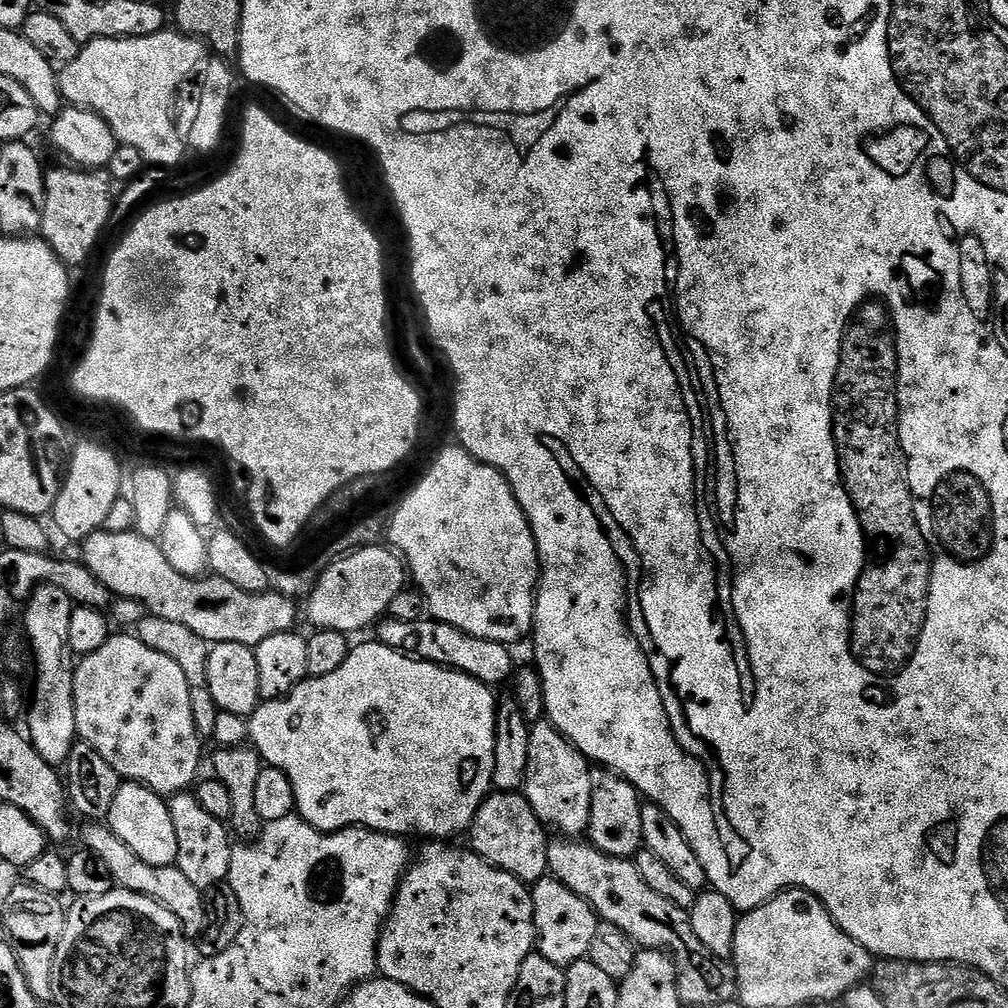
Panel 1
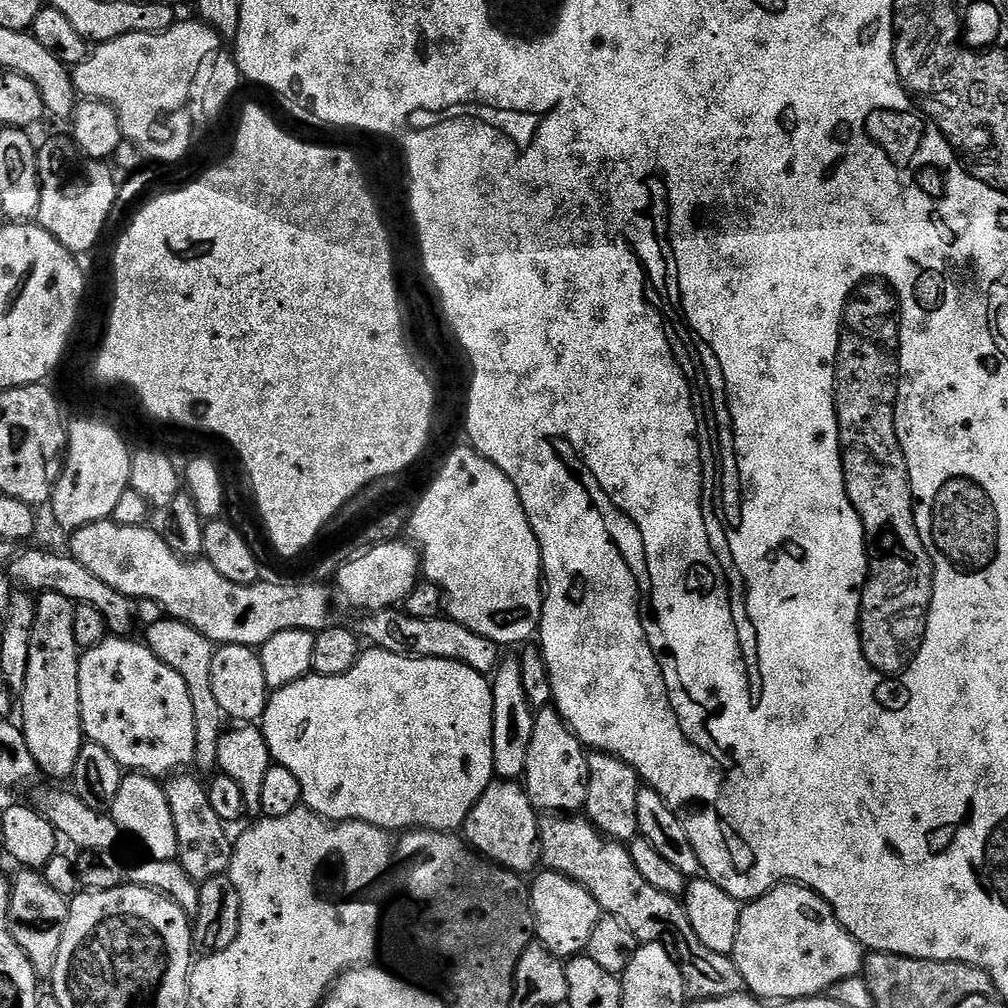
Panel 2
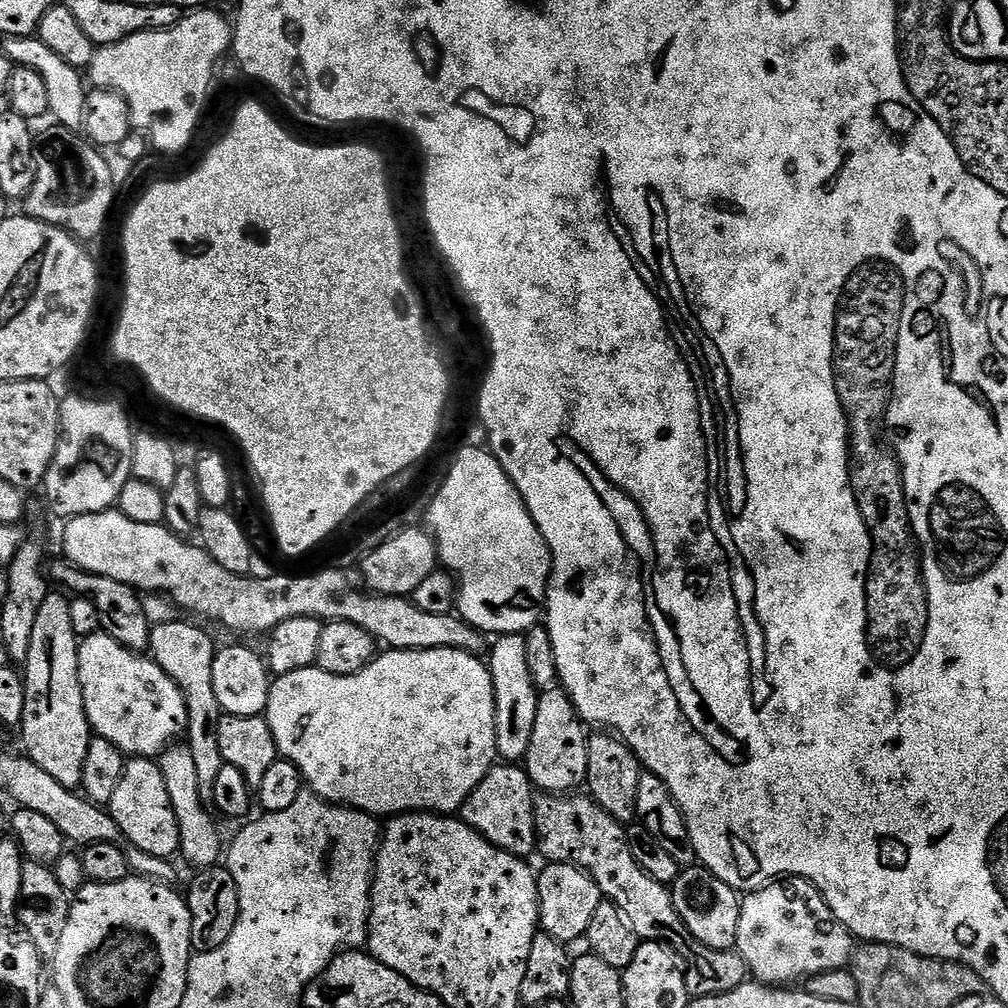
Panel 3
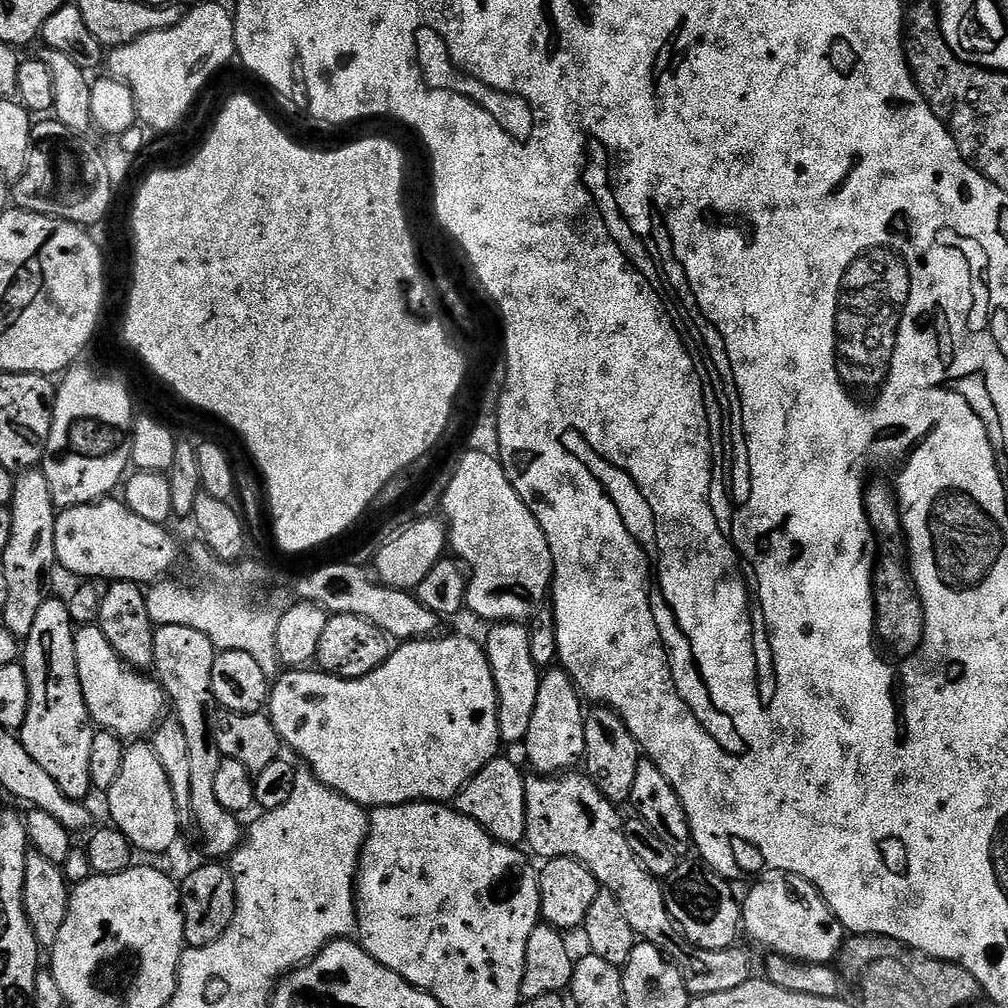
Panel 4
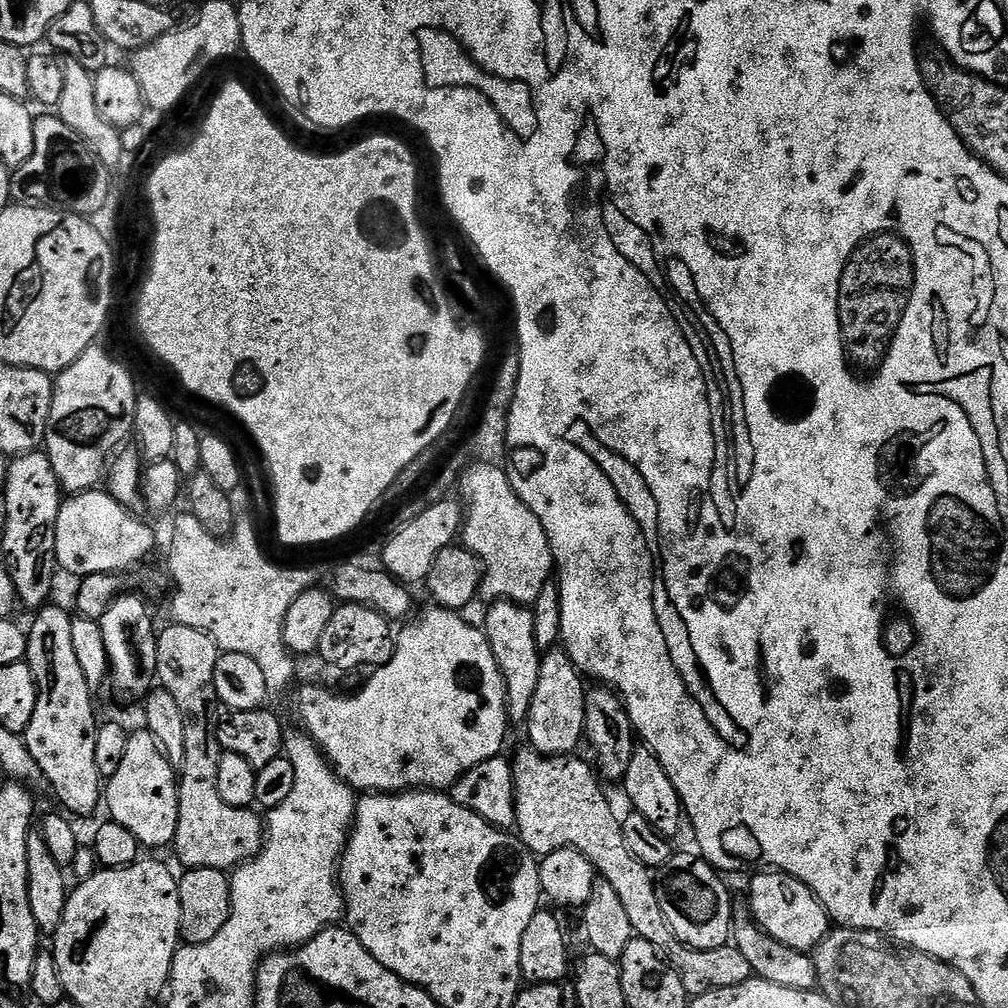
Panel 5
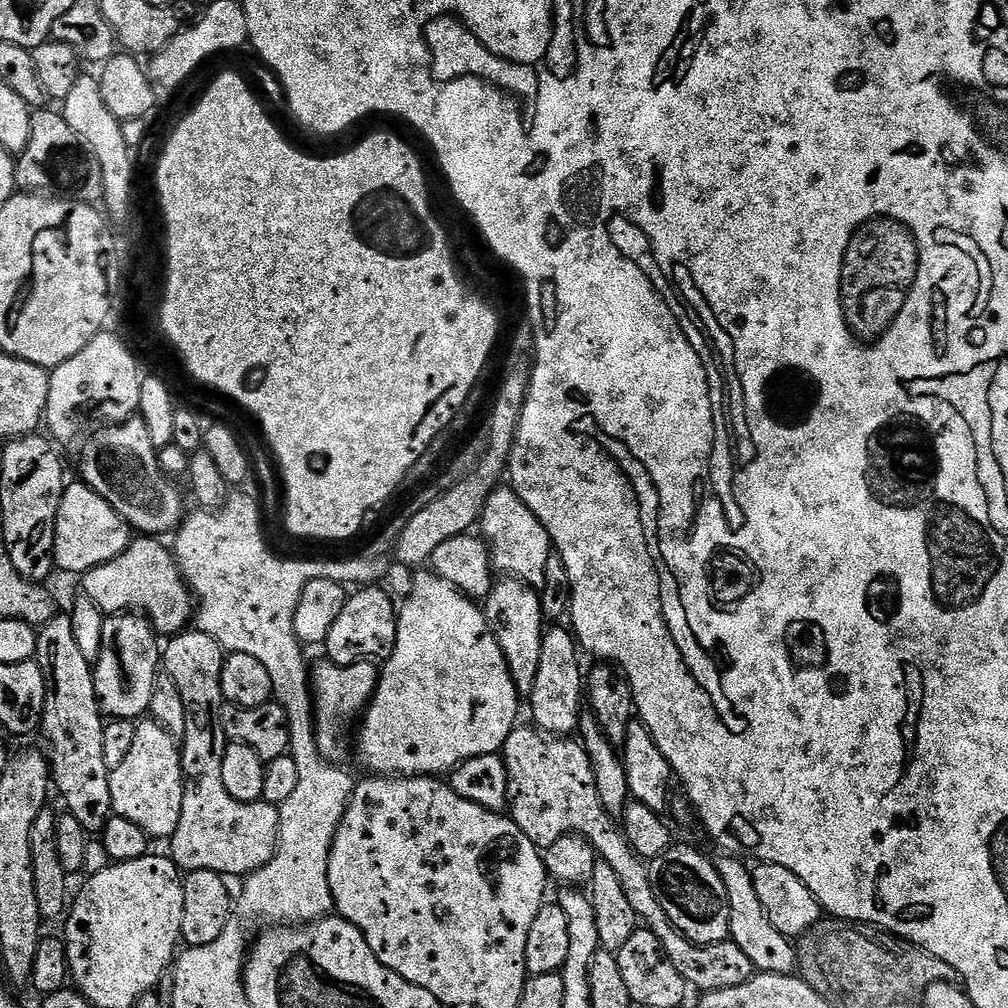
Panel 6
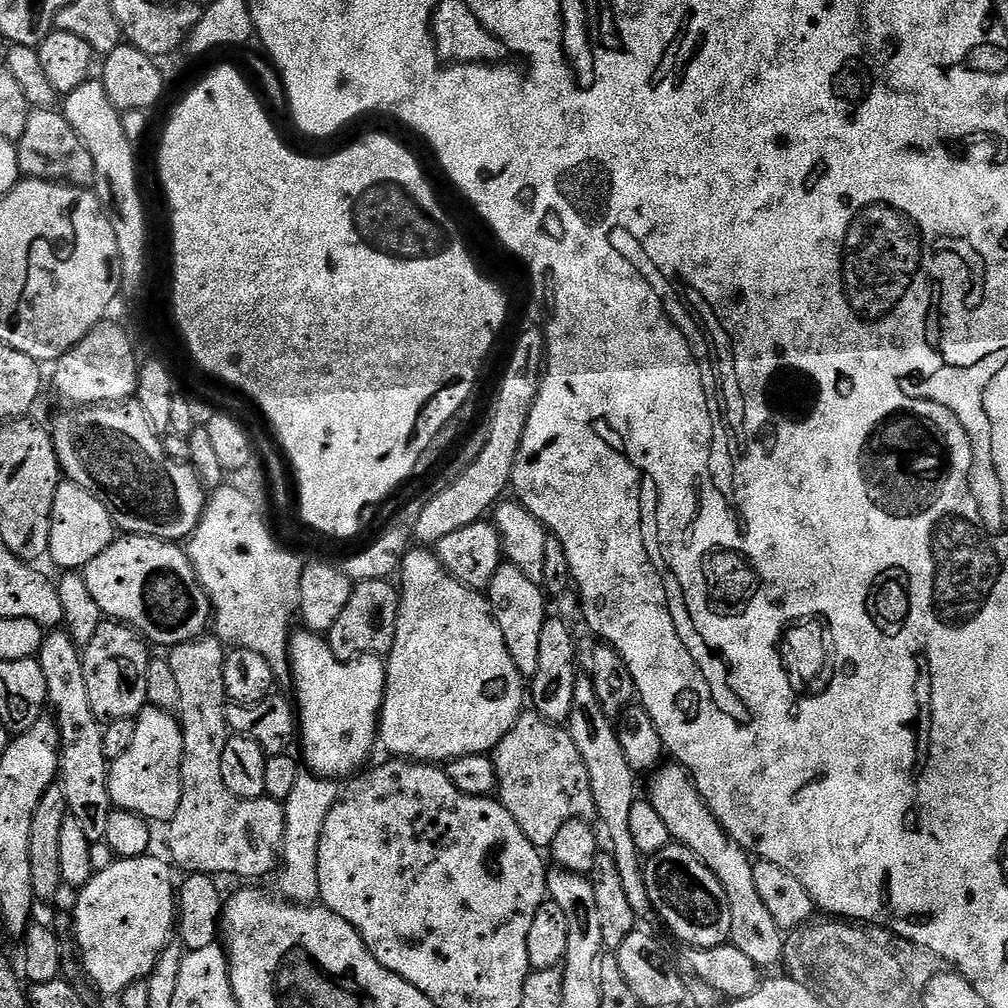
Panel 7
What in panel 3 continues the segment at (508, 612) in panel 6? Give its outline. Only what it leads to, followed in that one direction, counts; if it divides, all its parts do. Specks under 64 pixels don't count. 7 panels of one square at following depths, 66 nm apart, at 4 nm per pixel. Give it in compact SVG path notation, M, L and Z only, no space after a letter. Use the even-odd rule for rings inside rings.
M523 635L495 637L491 641L486 663L494 686L494 738L497 757L504 762L523 761L530 750L530 738L534 735L534 718L538 718L540 701L540 693L537 692L534 682L530 682L530 670L526 663L526 642Z

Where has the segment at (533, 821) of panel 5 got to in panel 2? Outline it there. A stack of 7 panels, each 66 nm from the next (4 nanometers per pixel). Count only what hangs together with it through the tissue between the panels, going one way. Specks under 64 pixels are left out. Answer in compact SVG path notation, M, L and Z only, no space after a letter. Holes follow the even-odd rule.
M548 814L540 822L540 854L543 863L551 871L561 872L577 880L598 902L601 913L616 916L635 934L637 941L645 944L663 942L670 946L684 975L684 987L689 997L697 1000L713 1000L723 996L737 995L744 988L744 979L731 955L723 956L707 946L702 946L698 934L694 934L694 926L690 926L690 918L686 914L683 903L677 897L666 894L662 890L654 890L642 874L638 874L638 866L634 866L634 858L630 858L627 847L621 841L609 840L604 833L592 824L584 814Z

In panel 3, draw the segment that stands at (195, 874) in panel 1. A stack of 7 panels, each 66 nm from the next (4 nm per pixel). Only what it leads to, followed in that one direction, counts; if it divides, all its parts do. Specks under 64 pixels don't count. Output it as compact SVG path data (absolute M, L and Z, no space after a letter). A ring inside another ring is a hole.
M186 742L169 744L160 753L158 763L162 778L166 778L166 794L170 794L170 806L174 806L174 818L178 822L179 855L184 856L185 862L193 864L196 870L217 867L221 863L226 840L220 837L220 828L212 821L213 813L204 809L207 808L206 801L200 797L198 773L194 770L194 754L190 754L190 746Z

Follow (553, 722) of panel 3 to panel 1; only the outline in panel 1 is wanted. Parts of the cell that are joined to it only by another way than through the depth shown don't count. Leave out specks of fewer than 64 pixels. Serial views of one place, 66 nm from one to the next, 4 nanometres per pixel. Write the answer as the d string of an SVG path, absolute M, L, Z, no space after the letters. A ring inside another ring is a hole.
M545 718L530 727L530 758L522 789L534 814L553 833L564 838L580 838L588 831L593 765L571 744L552 721Z

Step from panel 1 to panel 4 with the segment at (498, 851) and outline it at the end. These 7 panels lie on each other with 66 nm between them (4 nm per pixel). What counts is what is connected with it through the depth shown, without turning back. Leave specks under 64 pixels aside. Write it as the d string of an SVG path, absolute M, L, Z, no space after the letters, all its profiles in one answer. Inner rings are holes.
M504 754L497 755L496 759L486 762L454 801L457 812L466 818L478 822L482 830L486 830L494 839L503 844L520 846L525 843L526 834L526 786L524 785L525 773L520 773L520 768L512 760L507 760Z

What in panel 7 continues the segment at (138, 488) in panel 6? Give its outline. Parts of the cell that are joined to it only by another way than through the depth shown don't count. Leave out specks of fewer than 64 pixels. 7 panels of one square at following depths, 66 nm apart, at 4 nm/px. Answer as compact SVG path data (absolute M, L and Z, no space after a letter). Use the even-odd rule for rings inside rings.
M125 402L119 406L80 406L75 410L64 411L68 412L58 413L53 418L52 424L50 423L52 441L54 442L54 450L58 454L61 473L67 479L73 480L78 486L82 486L82 490L90 490L90 494L94 494L94 498L98 498L98 502L102 502L102 506L106 506L106 510L112 516L112 523L116 525L121 533L129 536L153 536L159 540L167 540L169 542L187 541L194 529L200 525L200 519L204 514L206 505L204 483L198 478L196 469L192 467L191 463L175 460L166 452L161 433L157 432L155 426L146 418L146 410L142 410L140 403Z

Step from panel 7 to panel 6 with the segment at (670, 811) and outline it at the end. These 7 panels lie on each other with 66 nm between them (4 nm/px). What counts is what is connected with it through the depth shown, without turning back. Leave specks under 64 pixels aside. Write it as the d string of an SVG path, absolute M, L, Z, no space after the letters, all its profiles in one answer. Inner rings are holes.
M721 855L715 861L718 874L722 878L722 886L726 886L726 898L730 902L730 930L728 931L732 943L738 946L738 950L746 953L750 958L753 969L756 972L769 972L770 974L782 974L791 976L797 971L796 949L793 941L783 936L770 922L770 918L764 912L762 902L758 898L758 890L754 890L754 878L752 868L743 859Z

